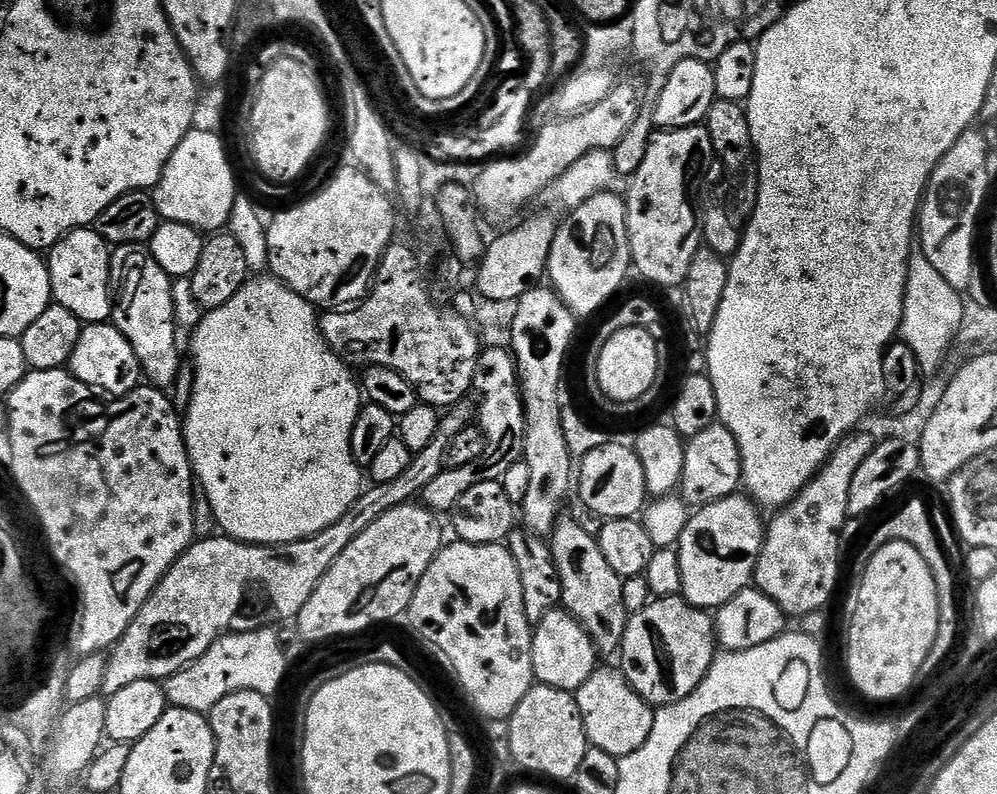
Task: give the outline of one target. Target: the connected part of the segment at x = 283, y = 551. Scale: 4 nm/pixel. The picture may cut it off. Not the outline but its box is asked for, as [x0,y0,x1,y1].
[103,410,469,695]

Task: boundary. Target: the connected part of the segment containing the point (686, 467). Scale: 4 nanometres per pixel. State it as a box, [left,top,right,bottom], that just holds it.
[678,424,741,510]

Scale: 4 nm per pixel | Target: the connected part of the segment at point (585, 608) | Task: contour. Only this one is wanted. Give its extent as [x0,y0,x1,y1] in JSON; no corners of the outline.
[550,514,630,657]

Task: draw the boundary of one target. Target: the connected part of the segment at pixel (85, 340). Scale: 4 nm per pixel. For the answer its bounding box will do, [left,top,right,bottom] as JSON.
[66,322,142,398]

